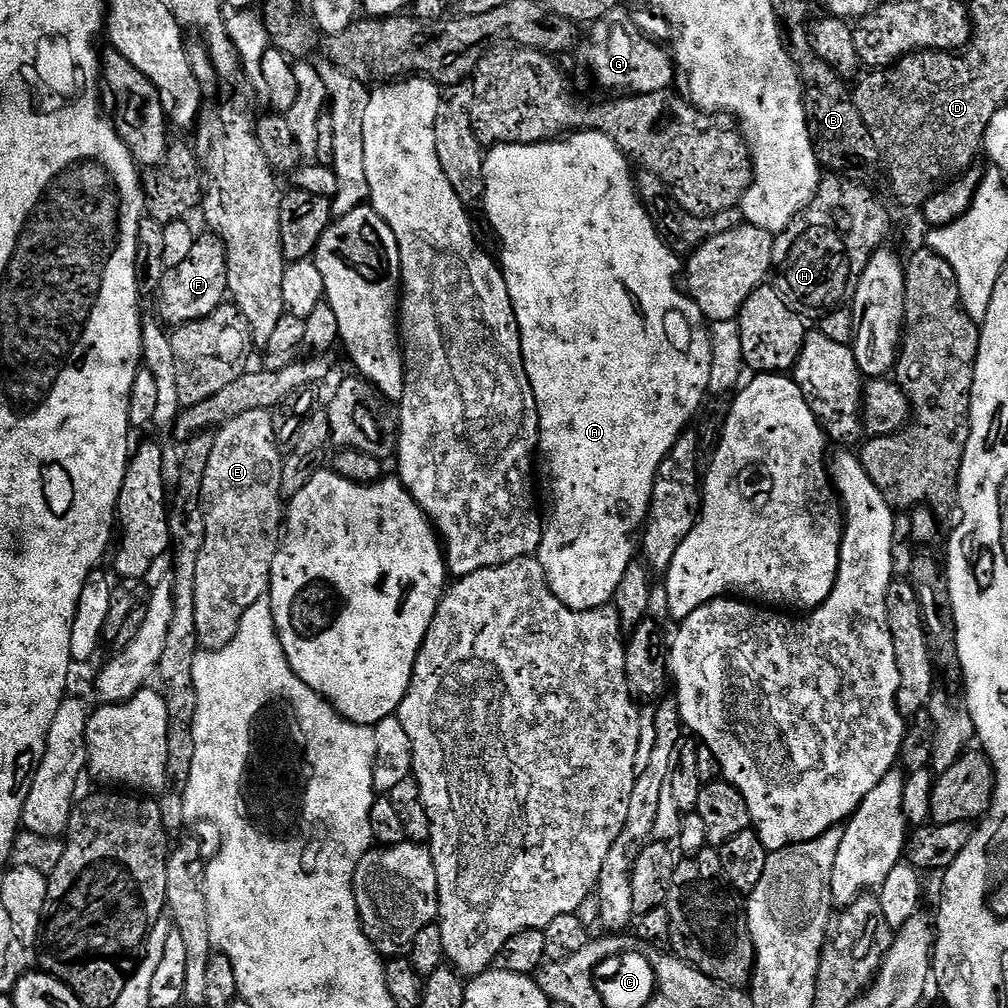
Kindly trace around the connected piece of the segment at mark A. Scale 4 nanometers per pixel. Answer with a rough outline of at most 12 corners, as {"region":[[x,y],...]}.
{"region":[[606,133],[498,144],[484,212],[552,495],[613,603],[710,328]]}

